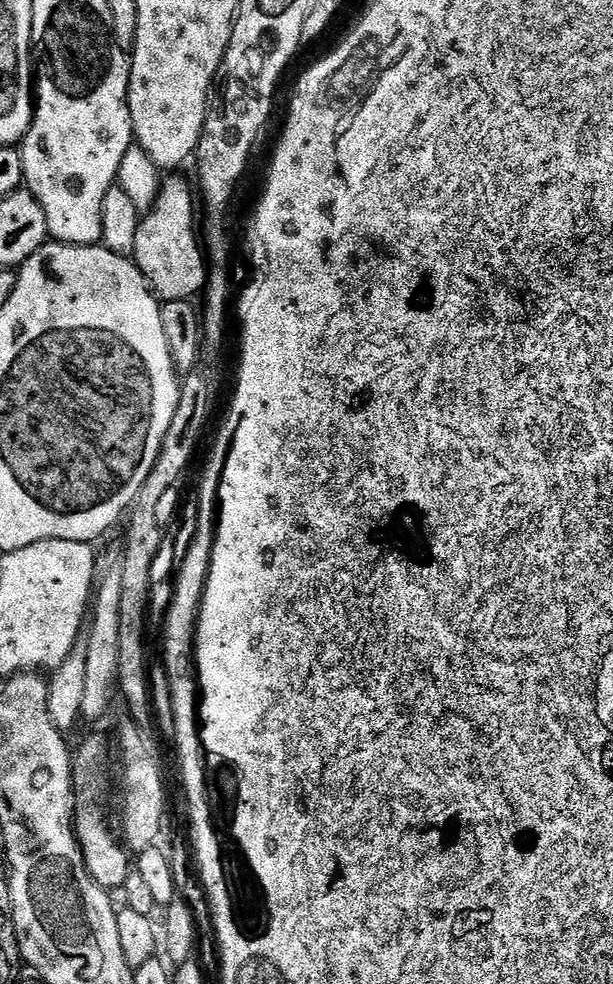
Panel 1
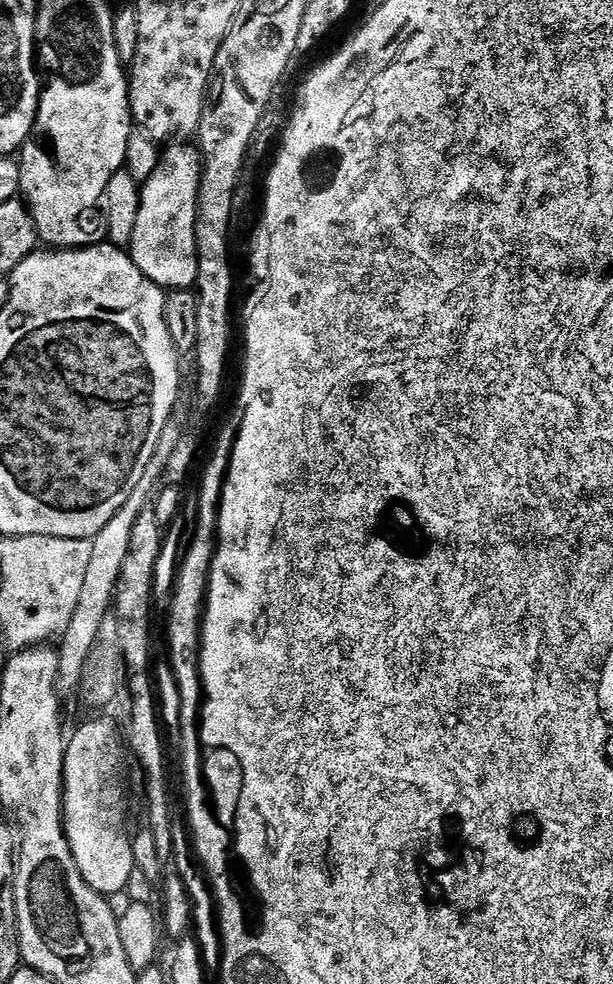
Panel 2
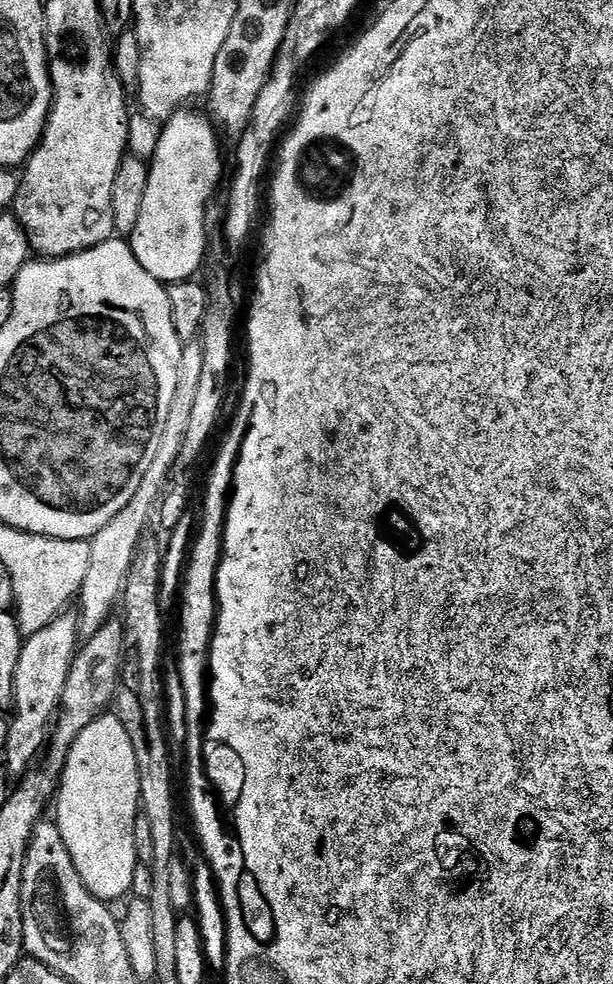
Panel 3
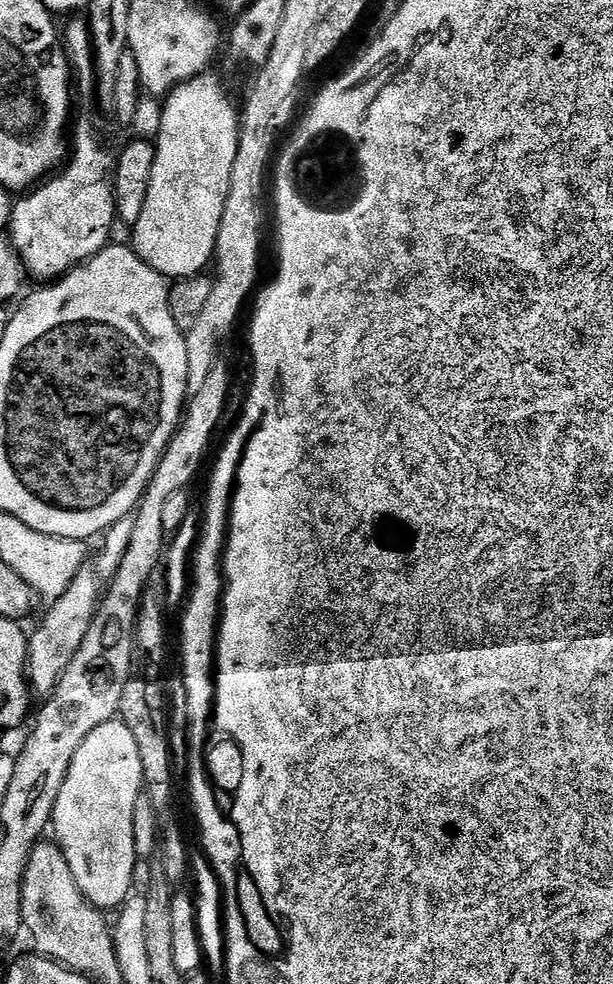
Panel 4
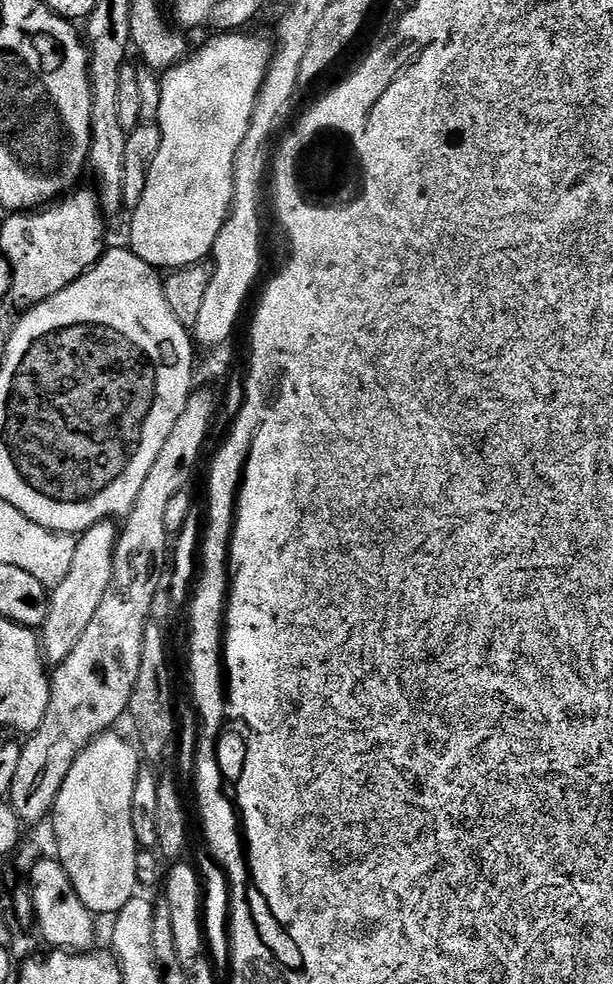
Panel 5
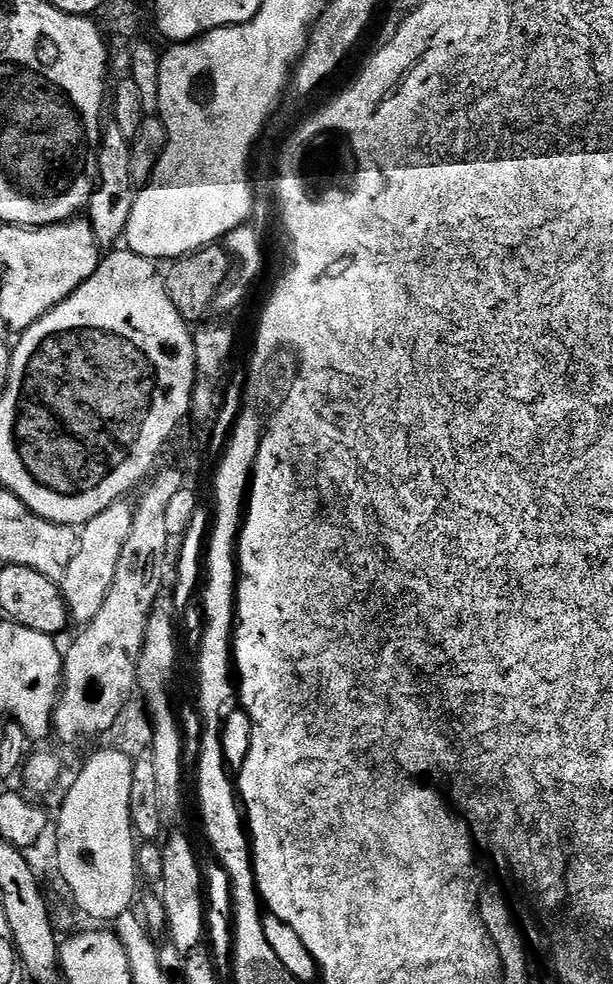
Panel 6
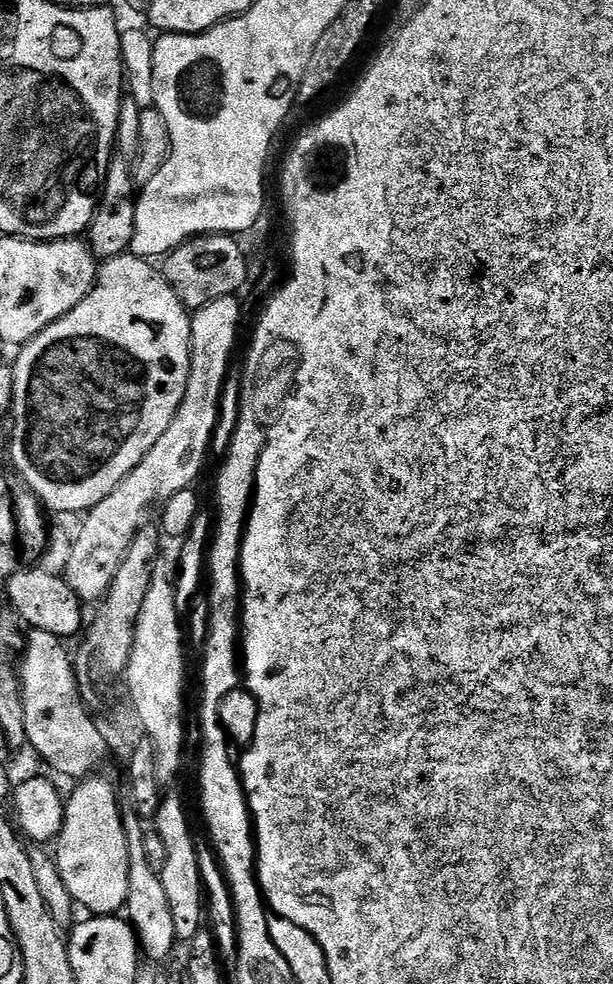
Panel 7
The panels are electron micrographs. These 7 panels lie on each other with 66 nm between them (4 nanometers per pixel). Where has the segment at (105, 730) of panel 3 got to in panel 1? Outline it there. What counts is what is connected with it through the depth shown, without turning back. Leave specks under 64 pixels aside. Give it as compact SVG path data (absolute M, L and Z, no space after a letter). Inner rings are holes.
M102 734L90 735L76 750L74 756L74 786L77 790L76 807L76 836L79 838L80 848L83 850L83 858L94 878L105 890L120 888L132 871L127 849L110 836L110 830L106 822L106 816L97 800L98 788L104 778L104 764L108 760L106 754L108 742ZM128 856L129 860L128 860Z

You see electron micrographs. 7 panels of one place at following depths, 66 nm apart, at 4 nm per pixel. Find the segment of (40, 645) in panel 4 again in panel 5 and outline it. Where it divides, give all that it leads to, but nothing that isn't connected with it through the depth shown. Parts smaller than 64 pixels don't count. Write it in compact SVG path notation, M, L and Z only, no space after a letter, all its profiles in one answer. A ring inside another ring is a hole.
M112 522L96 524L90 530L79 533L70 574L66 574L66 578L62 578L62 582L51 589L48 618L42 629L42 651L49 665L61 664L70 650L78 646L78 638L82 638L86 626L90 626L102 602L102 594L106 594L106 586L110 586L118 535L117 525L114 525Z

